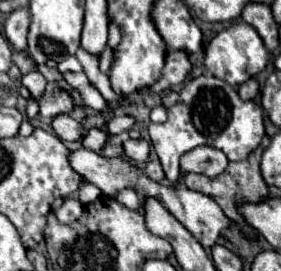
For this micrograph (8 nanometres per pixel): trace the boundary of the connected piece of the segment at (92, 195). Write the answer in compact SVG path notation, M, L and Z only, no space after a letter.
M83 182L81 184L81 188L79 188L79 202L85 206L85 204L89 204L89 202L94 202L101 196L101 192L93 186L93 184L89 182Z

